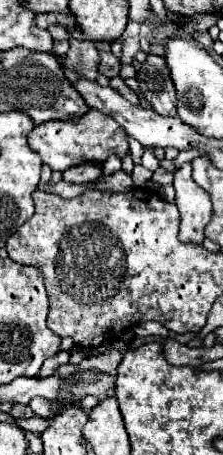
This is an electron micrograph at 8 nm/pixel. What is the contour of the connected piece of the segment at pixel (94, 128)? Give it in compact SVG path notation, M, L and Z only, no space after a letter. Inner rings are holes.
M89 109L85 115L71 121L47 121L47 123L35 125L33 131L29 133L29 147L53 171L65 171L85 161L103 163L109 155L117 153L119 157L123 157L129 149L123 127L113 117L103 115L97 109Z

